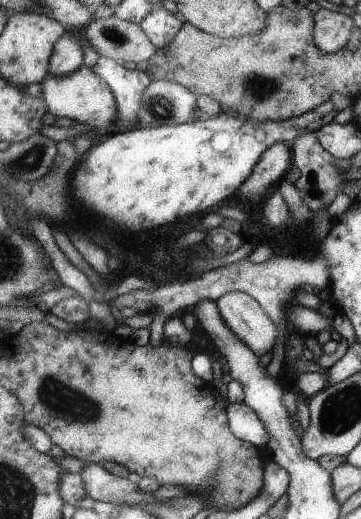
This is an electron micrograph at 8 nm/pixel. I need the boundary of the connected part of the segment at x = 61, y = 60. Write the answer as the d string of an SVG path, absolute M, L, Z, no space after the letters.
M64 33L62 39L56 43L51 58L49 70L51 74L66 77L66 75L72 75L74 71L80 70L80 67L84 66L84 49L82 46L76 35Z

